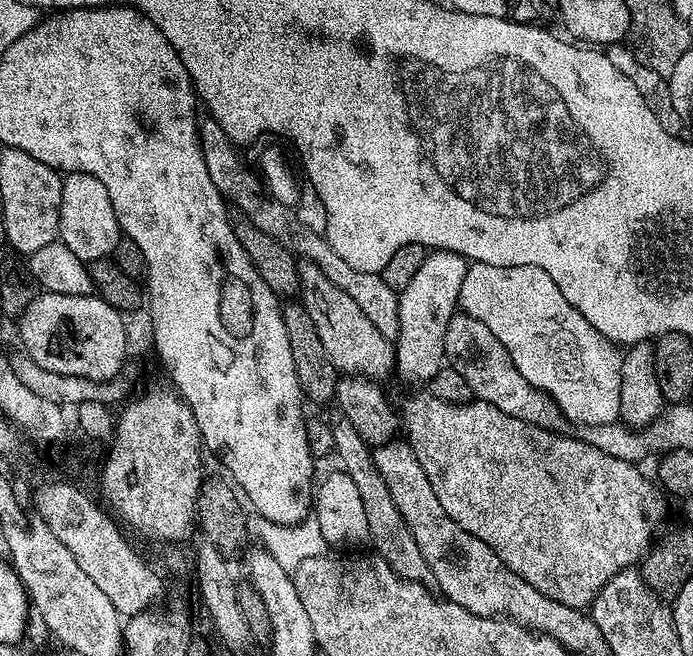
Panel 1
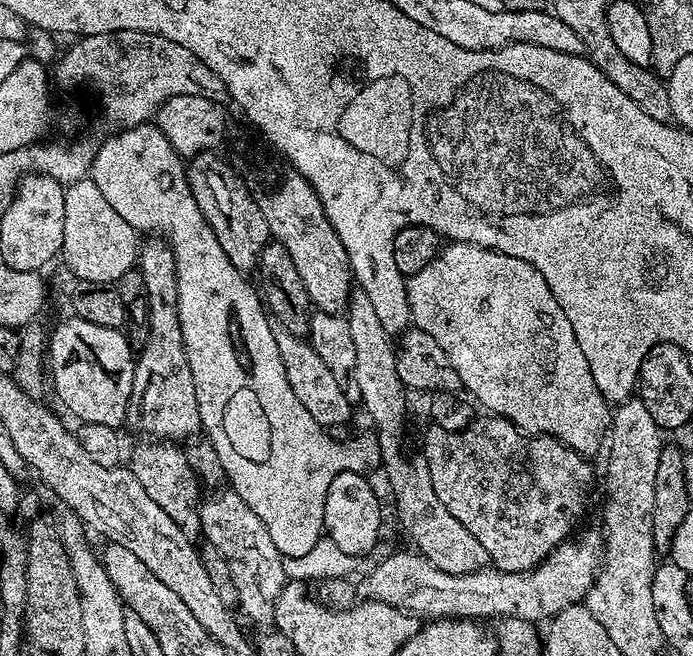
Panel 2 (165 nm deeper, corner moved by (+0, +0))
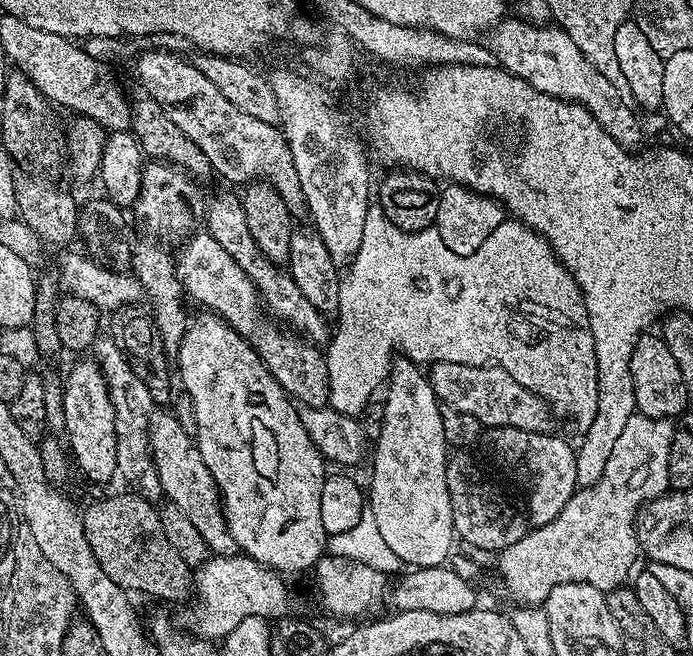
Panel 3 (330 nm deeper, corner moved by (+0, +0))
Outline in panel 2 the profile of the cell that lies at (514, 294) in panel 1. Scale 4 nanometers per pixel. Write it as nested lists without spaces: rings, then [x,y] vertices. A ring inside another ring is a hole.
[[[452,242],[441,247],[439,256],[430,262],[418,274],[407,277],[408,302],[411,312],[411,323],[415,327],[421,328],[442,350],[446,350],[446,358],[450,358],[450,366],[458,374],[461,385],[468,388],[467,395],[471,397],[477,405],[480,404],[489,413],[497,416],[505,416],[515,428],[522,432],[527,432],[529,437],[533,436],[553,436],[555,440],[561,440],[566,446],[570,446],[574,451],[580,453],[585,458],[592,458],[592,455],[600,448],[600,443],[605,443],[610,432],[610,405],[604,399],[604,395],[594,384],[594,374],[590,374],[590,366],[586,362],[586,354],[582,354],[582,346],[578,346],[578,338],[574,338],[574,326],[570,326],[570,318],[558,306],[550,286],[546,286],[546,278],[530,262],[522,258],[514,258],[510,254],[502,254],[494,248],[483,248],[477,244],[465,244],[463,242]]]

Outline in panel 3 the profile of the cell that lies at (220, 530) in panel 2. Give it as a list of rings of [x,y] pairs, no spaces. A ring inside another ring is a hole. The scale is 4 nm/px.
[[[156,410],[148,422],[148,441],[152,447],[152,464],[158,474],[161,493],[174,506],[178,506],[194,522],[198,534],[208,543],[209,553],[217,556],[231,556],[234,552],[232,536],[224,521],[224,509],[219,488],[216,487],[210,470],[202,462],[193,437],[188,436],[168,410]]]

